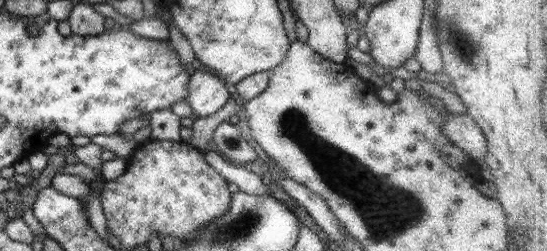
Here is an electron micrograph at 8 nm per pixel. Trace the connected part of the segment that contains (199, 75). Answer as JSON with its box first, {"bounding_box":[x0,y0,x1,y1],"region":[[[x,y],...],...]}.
{"bounding_box":[186,67,229,118],"region":[[[200,67],[189,76],[186,103],[192,109],[194,118],[206,117],[222,109],[229,98],[229,90],[217,76]]]}

